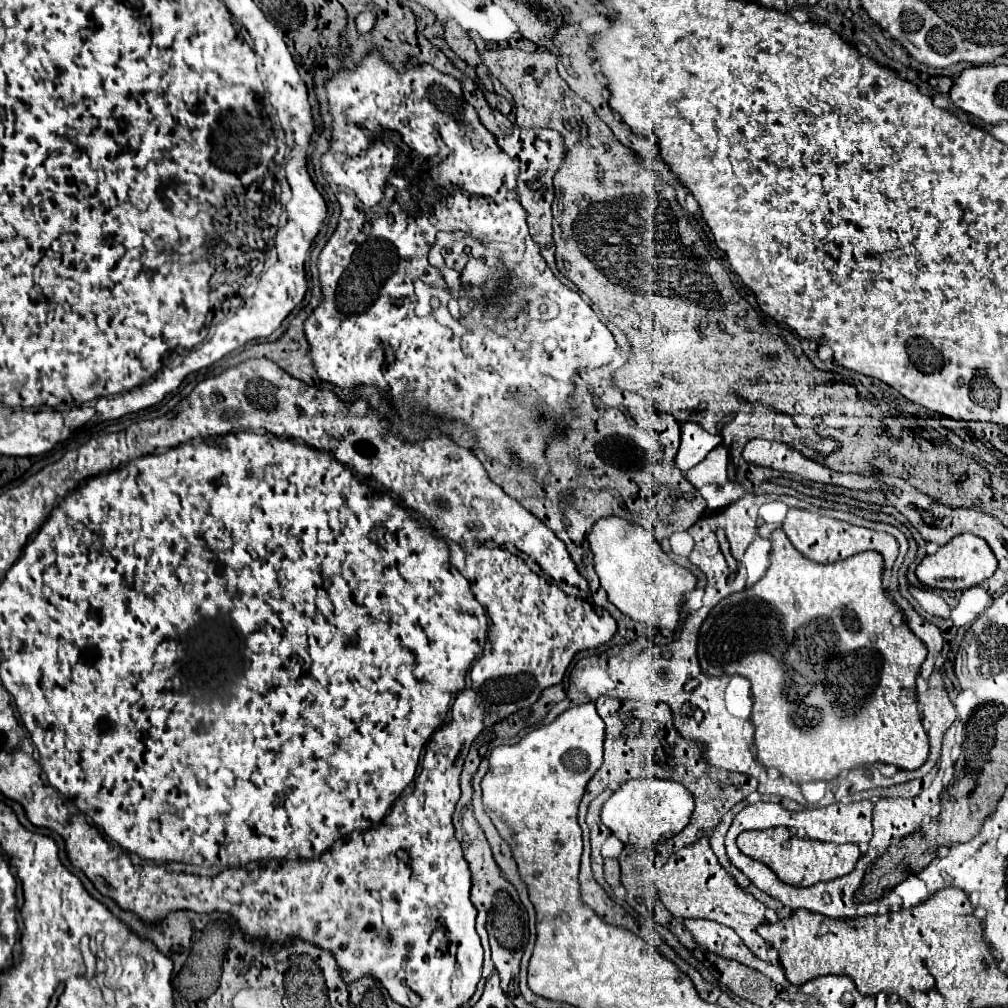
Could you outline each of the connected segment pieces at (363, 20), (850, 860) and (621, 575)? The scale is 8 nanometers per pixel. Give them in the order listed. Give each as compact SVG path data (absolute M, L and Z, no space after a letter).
M364 11L364 13L360 13L360 15L356 17L356 27L358 27L358 31L362 31L362 33L372 31L374 25L376 25L376 15L370 13L370 11Z
M784 827L740 833L738 849L744 855L768 865L778 875L780 881L794 887L810 887L820 881L832 881L842 875L848 875L850 871L854 871L856 861L860 859L858 845L852 845L852 843L832 845L832 843L822 843L822 841L800 839L794 833L790 833L790 829L784 829Z
M604 517L594 523L588 541L594 553L594 569L600 585L624 615L656 629L666 627L676 631L682 627L684 613L680 599L696 587L696 577L688 569L672 563L660 543L642 525L622 517Z

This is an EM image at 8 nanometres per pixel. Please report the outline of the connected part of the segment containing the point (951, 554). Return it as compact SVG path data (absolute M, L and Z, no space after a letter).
M964 533L952 537L944 547L940 547L934 555L926 555L920 565L916 567L918 581L928 589L950 589L950 591L964 591L968 587L980 585L988 579L998 567L998 561L984 539Z

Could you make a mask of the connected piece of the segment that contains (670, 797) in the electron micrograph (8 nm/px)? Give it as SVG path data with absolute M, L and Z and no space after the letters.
M636 779L620 785L620 789L604 803L600 817L612 835L616 835L626 847L648 849L654 843L678 835L688 825L692 811L694 799L680 783L664 779Z

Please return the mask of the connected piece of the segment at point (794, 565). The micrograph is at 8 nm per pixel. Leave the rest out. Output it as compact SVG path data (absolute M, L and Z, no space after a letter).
M776 529L772 531L772 553L770 553L770 567L764 573L764 577L746 591L732 593L728 599L722 599L706 617L706 621L700 627L698 635L698 661L700 669L708 677L722 677L722 675L742 675L752 685L752 723L754 723L754 745L756 745L756 759L764 767L776 767L780 775L788 777L794 783L806 783L806 781L830 781L842 771L848 771L852 767L860 765L872 765L872 763L890 763L904 771L918 769L926 757L928 757L928 735L922 727L922 717L918 711L916 701L916 677L918 669L926 659L926 647L912 635L910 627L902 623L900 627L892 627L890 619L896 613L896 605L888 599L884 587L882 587L882 557L876 551L858 553L854 557L848 557L846 561L818 565L810 559L804 559L792 543L788 543L788 537L784 531Z

